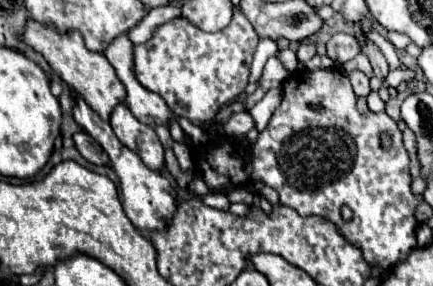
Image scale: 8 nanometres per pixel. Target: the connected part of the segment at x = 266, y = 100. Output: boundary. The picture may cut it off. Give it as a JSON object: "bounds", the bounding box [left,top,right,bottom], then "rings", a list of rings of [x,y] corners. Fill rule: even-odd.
{"bounds":[250,88,282,132],"rings":[[[272,88],[272,90],[268,90],[266,96],[250,110],[250,114],[252,114],[254,122],[256,122],[256,130],[258,130],[258,132],[264,132],[264,130],[266,130],[266,126],[268,126],[272,114],[274,114],[274,110],[278,108],[280,100],[282,100],[282,92],[280,92],[278,88]]]}

